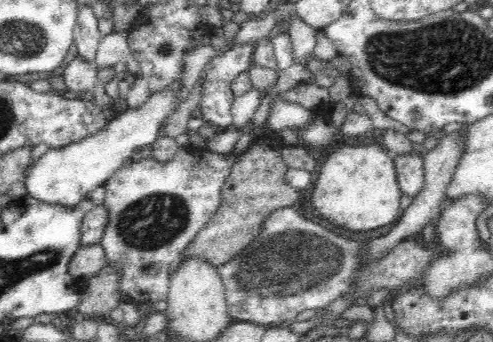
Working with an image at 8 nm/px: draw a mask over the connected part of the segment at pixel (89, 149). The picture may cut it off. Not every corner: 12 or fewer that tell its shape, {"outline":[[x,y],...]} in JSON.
{"outline":[[181,83],[25,167],[27,195],[73,207],[159,138]]}

